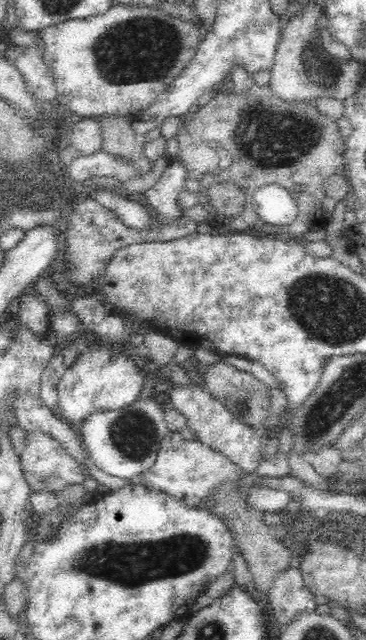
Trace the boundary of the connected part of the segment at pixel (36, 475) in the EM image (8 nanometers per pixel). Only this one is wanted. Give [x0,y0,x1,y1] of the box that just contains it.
[19,429,87,492]

